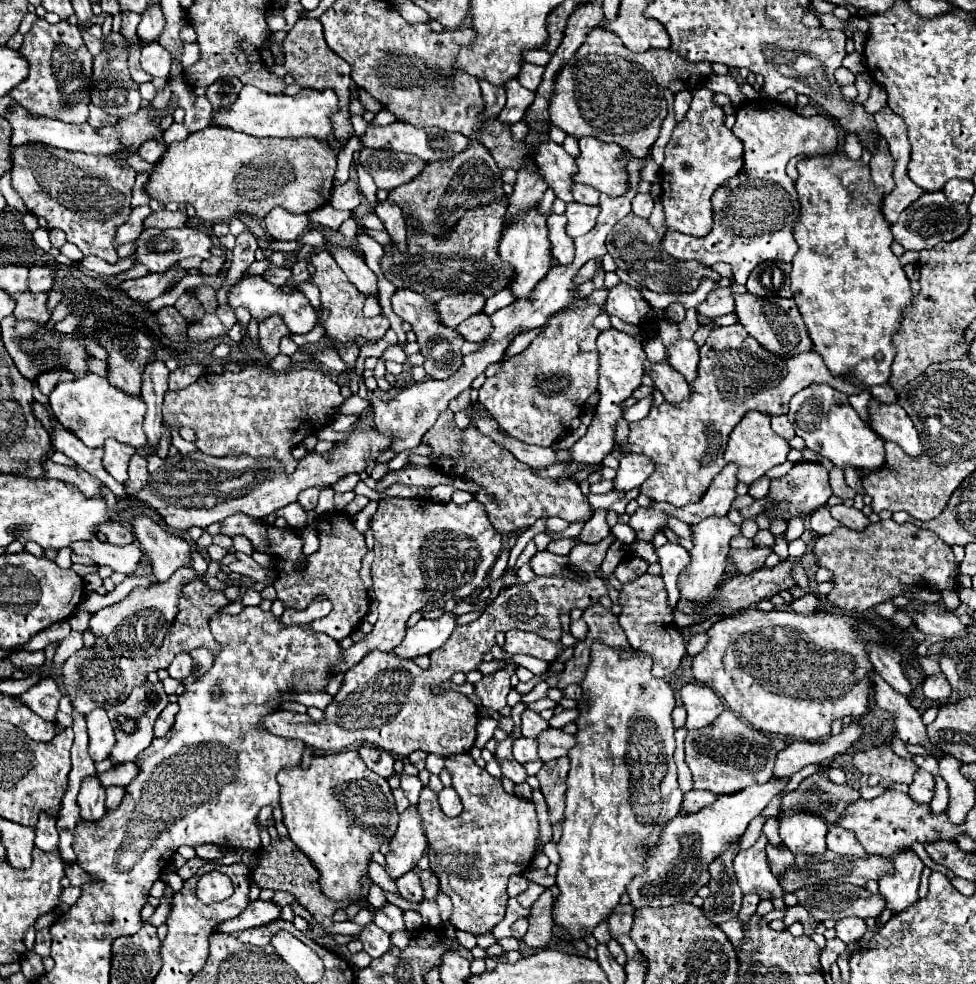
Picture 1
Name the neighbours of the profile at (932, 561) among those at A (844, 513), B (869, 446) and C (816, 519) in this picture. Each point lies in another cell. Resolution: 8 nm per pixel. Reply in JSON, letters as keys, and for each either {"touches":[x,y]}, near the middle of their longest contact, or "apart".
{"A":{"touches":[855,529]},"B":"apart","C":{"touches":[829,533]}}

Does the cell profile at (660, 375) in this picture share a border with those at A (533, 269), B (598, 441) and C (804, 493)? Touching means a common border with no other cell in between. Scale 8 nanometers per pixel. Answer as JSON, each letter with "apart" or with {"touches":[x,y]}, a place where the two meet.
{"A":"apart","B":{"touches":[644,367]},"C":"apart"}

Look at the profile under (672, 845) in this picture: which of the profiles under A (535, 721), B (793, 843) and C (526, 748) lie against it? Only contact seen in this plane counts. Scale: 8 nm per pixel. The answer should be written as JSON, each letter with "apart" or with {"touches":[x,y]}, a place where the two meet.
{"A":"apart","B":"apart","C":"apart"}

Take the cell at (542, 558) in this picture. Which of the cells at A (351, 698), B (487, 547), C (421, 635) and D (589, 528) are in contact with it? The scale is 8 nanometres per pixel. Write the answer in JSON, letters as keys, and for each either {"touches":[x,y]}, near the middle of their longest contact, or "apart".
{"A":{"touches":[560,573]},"B":"apart","C":"apart","D":"apart"}

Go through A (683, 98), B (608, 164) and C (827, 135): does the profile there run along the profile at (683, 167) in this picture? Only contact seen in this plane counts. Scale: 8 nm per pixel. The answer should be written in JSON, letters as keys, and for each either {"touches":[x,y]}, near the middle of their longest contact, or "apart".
{"A":{"touches":[688,107]},"B":"apart","C":{"touches":[714,191]}}

